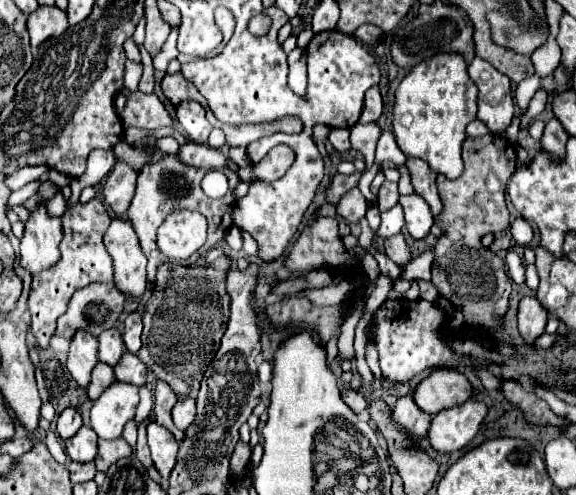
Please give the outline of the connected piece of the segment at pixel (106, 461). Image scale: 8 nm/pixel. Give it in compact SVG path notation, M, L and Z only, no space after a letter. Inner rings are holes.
M124 438L120 440L98 440L98 454L96 454L96 468L100 472L106 472L106 468L120 458L128 458L132 454L132 448Z

